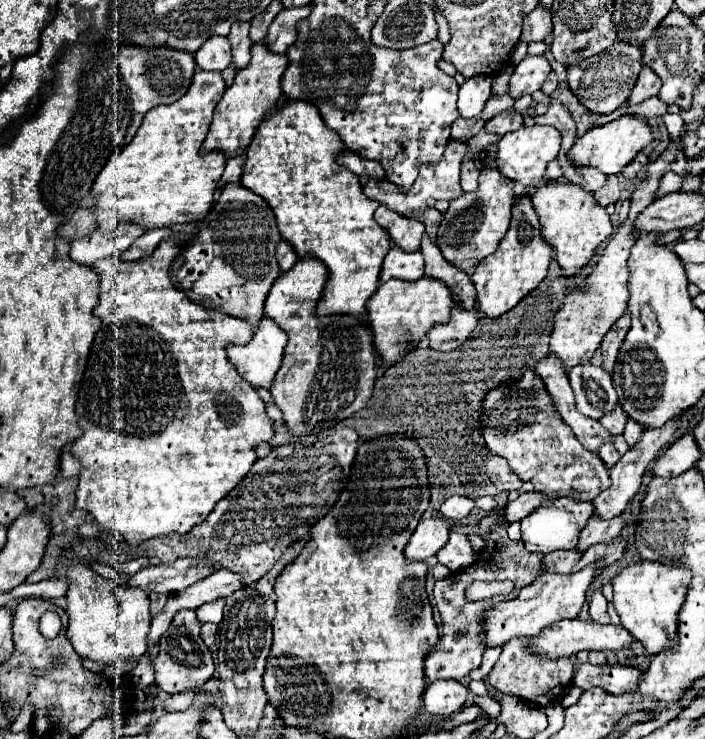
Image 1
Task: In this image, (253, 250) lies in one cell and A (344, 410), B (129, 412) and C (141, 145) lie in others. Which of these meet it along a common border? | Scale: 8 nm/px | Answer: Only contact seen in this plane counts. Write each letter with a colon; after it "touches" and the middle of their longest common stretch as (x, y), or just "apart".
A: touches (267, 295)
B: touches (199, 303)
C: touches (207, 213)

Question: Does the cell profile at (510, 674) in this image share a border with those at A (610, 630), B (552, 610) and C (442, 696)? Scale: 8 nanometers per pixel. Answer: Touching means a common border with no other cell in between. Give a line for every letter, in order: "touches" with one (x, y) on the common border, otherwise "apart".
A: touches (544, 654)
B: touches (517, 636)
C: apart

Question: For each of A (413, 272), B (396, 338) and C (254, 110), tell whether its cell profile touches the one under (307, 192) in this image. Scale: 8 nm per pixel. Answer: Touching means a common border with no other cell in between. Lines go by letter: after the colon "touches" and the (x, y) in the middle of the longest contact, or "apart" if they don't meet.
A: touches (382, 263)
B: touches (367, 301)
C: touches (259, 125)

